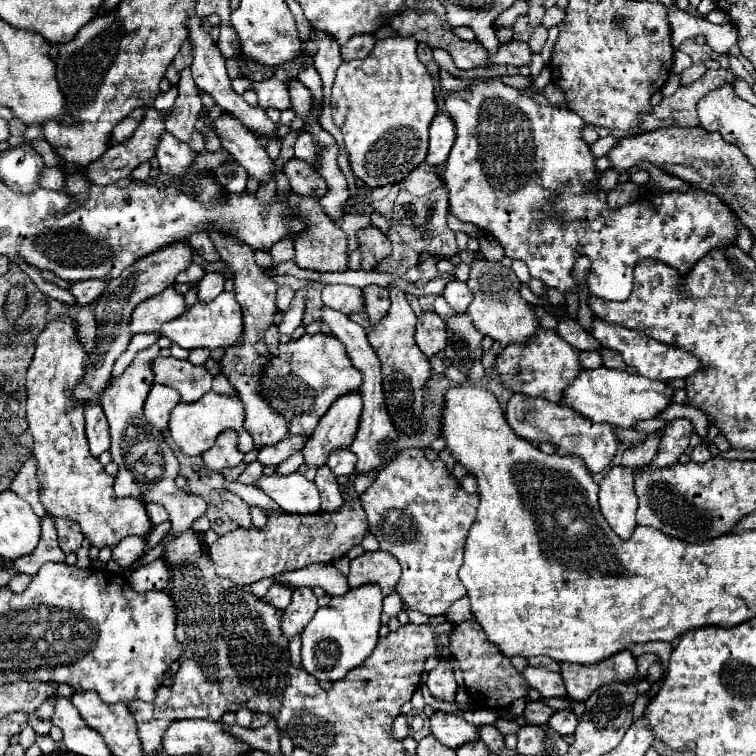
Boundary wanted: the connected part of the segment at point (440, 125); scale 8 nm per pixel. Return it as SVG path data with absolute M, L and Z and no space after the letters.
M441 111L435 115L435 121L431 123L431 129L429 129L429 155L425 163L429 165L445 163L453 143L455 143L453 121L451 117L447 117L445 111Z

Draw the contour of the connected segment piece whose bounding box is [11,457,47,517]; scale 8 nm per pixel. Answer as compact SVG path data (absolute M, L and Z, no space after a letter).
M29 457L21 467L21 471L17 473L17 479L11 485L11 491L21 499L25 499L27 503L31 503L31 507L35 509L35 513L39 513L39 517L47 515L47 511L39 501L39 481L37 481L37 469L35 469L33 457Z

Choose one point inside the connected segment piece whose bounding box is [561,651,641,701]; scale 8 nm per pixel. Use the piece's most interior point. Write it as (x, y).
(581, 680)

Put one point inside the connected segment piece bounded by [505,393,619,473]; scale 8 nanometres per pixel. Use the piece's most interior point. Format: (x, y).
(534, 419)

